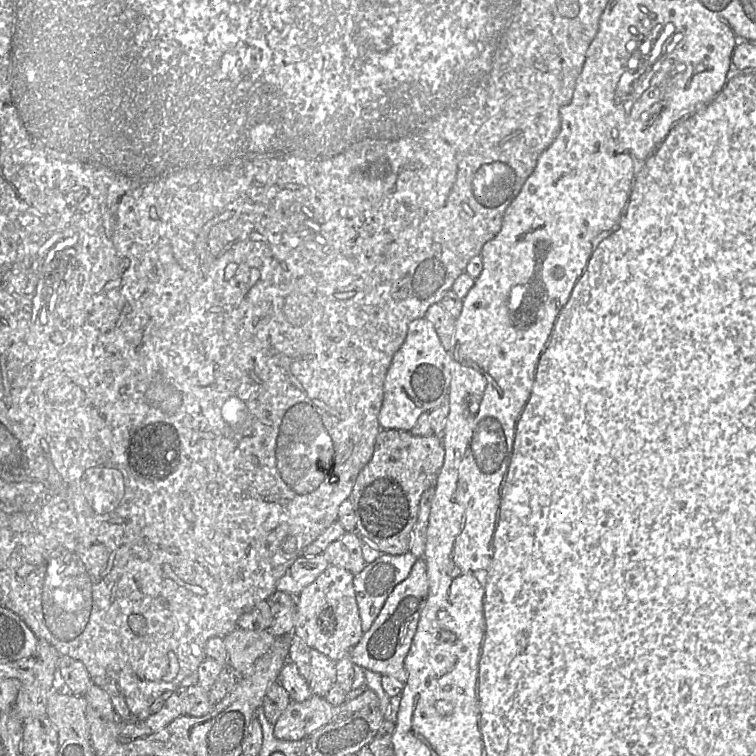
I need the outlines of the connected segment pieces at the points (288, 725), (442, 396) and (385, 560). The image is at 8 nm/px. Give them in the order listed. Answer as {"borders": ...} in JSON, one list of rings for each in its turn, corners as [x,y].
{"borders":[[[[370,688],[340,705],[332,705],[325,697],[313,694],[303,702],[290,702],[274,724],[274,735],[280,740],[297,741],[308,737],[338,715],[366,706],[379,706],[377,694]]],[[[425,317],[413,320],[385,376],[383,402],[378,414],[381,428],[410,431],[423,412],[429,413],[448,400],[451,374],[450,355],[433,324]]],[[[407,552],[400,555],[381,554],[354,575],[354,589],[364,633],[379,615],[393,589],[405,580],[418,557]]]]}

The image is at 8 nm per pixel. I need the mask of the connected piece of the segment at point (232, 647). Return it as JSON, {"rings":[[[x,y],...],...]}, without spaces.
{"rings":[[[237,627],[223,639],[228,653],[228,664],[242,677],[272,647],[276,637],[269,630]]]}

